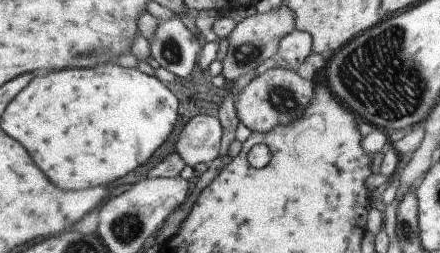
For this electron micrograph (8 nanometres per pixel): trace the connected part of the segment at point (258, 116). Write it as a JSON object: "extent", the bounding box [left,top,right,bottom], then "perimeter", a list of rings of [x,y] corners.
{"extent":[236,66,317,133],"perimeter":[[[281,66],[271,68],[255,77],[241,91],[236,105],[238,117],[252,132],[266,133],[280,124],[288,125],[307,112],[317,87],[312,80],[303,79],[297,70]]]}

